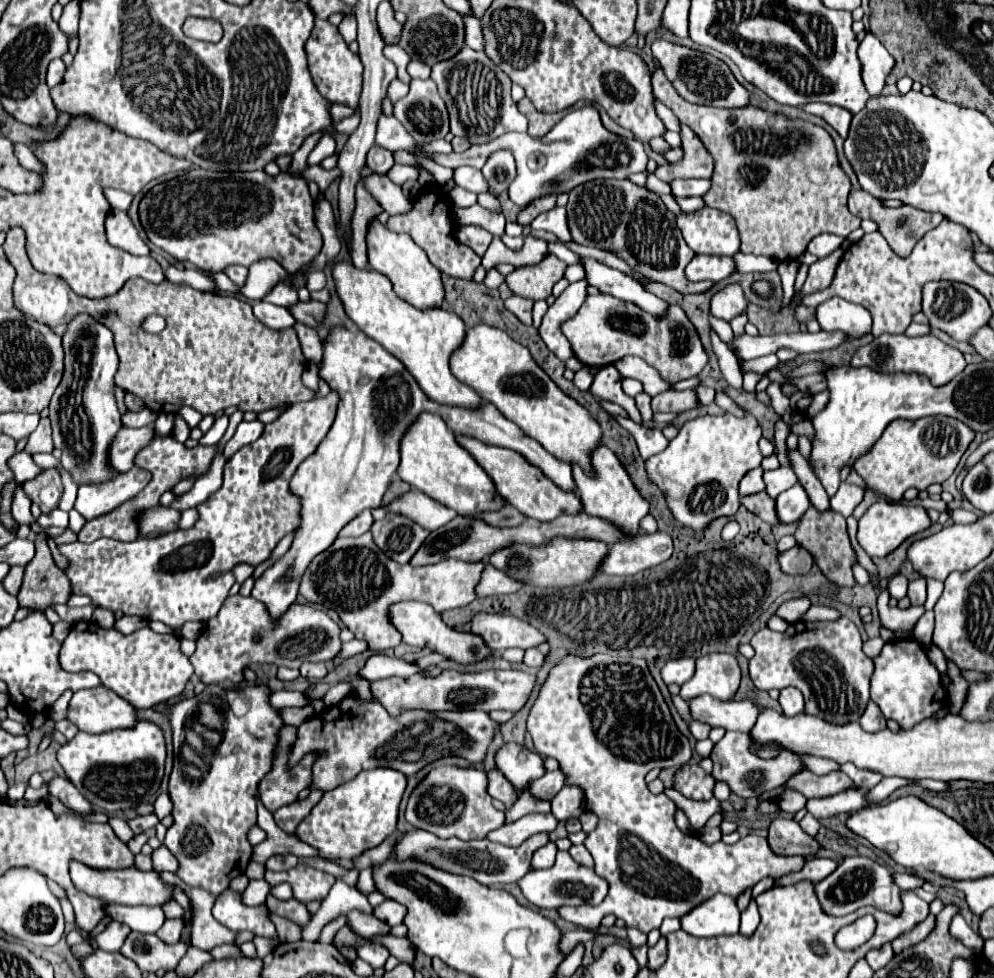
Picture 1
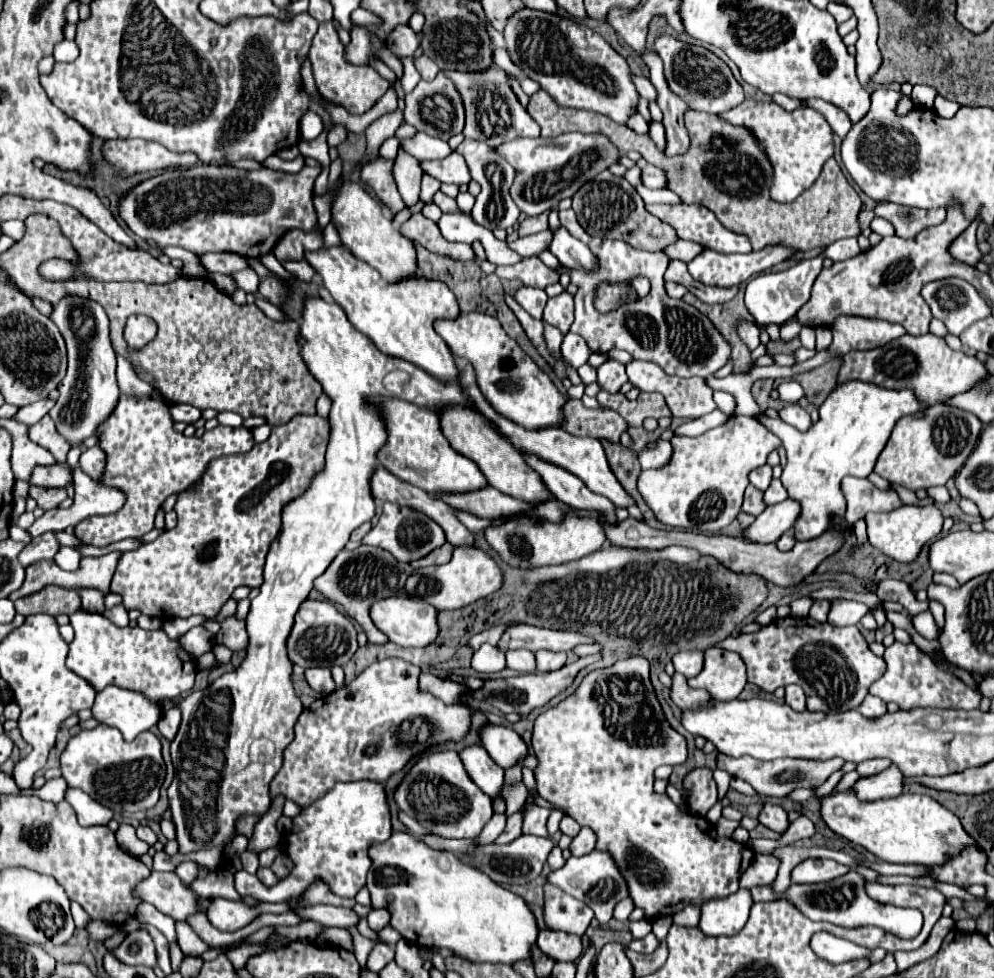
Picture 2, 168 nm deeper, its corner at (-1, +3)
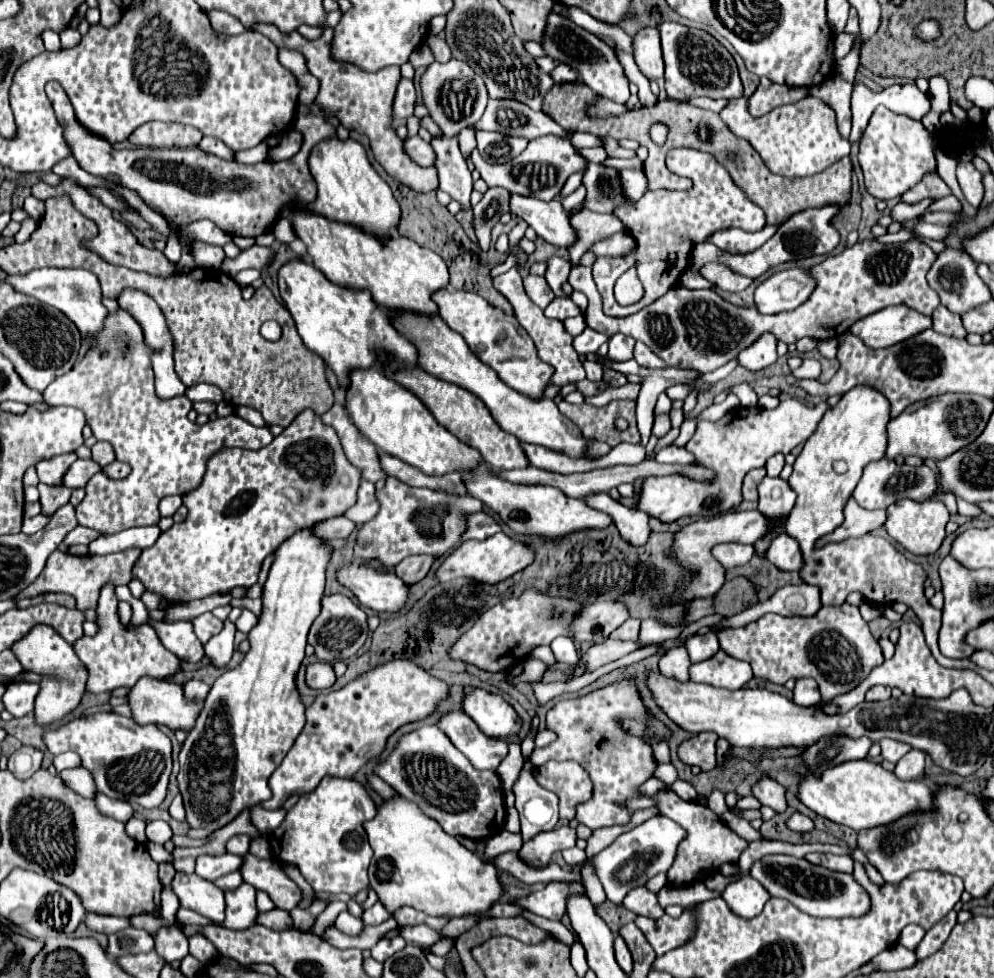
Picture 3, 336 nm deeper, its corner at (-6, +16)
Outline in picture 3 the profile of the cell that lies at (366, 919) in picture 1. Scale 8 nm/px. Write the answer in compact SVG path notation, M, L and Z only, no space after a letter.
M251 852L243 856L243 868L239 868L243 882L253 884L257 890L269 894L281 910L293 910L301 900L299 886L285 874L283 866L275 858L257 858Z

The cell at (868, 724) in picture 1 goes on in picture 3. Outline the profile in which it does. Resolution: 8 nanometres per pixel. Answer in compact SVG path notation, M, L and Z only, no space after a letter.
M873 686L867 692L867 702L879 702L879 700L889 700L891 698L891 688L887 686Z

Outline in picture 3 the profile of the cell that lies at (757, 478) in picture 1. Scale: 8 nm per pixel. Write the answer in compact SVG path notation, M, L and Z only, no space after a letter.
M783 454L771 456L771 458L767 460L767 464L765 464L767 476L779 476L781 470L783 470L783 466L785 466L785 456L783 456Z

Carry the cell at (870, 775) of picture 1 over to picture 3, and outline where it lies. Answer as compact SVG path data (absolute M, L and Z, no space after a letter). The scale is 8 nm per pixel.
M883 738L879 744L881 744L881 756L889 762L899 762L907 752L913 750L909 744L899 742L899 740L891 740L891 738Z

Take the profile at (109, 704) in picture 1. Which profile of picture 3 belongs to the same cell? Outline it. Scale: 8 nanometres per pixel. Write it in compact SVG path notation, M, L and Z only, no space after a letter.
M141 678L129 692L129 706L133 710L133 718L137 724L163 724L167 728L185 730L189 732L199 718L203 708L203 700L187 700L183 684L171 680L157 680L157 678Z

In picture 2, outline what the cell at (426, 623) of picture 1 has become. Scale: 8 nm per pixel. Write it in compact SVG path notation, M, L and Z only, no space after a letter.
M388 597L372 605L370 617L374 625L400 647L426 647L438 637L438 611L426 601L416 601L410 597Z

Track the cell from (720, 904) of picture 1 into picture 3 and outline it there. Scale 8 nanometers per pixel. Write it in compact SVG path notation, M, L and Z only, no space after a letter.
M747 874L737 882L727 884L727 888L723 890L723 900L737 916L743 918L755 918L759 912L763 912L763 906L769 898L771 894Z

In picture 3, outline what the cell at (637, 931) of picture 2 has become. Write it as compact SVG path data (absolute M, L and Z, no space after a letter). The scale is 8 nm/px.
M639 886L629 892L629 896L623 900L623 906L635 914L649 916L649 918L659 918L665 914L665 910L659 904L657 892L647 890L647 886Z

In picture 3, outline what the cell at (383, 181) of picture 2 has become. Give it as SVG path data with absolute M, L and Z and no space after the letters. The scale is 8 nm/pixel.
M259 24L257 30L261 34L267 34L271 38L271 34L275 36L275 44L283 44L287 48L295 48L305 56L307 62L307 70L321 82L321 90L317 94L317 106L321 106L323 110L317 108L319 114L331 112L333 116L339 118L339 122L349 128L349 130L357 130L361 134L365 134L367 138L371 138L371 148L373 154L377 158L377 162L393 176L397 178L401 184L407 184L409 188L415 188L415 192L431 192L437 190L439 182L437 182L437 170L431 168L421 168L415 162L411 162L411 158L407 158L407 154L403 152L403 144L399 140L399 136L395 134L393 128L393 98L397 92L397 84L401 80L401 72L399 66L391 66L391 68L383 68L375 74L363 72L353 64L341 64L331 60L331 28L323 30L323 34L317 40L305 40L299 32L291 32L289 36L281 36L281 32L277 32L273 26L265 26Z

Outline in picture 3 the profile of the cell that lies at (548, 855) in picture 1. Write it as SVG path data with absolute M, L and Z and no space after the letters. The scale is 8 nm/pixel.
M571 848L571 850L563 850L563 858L569 866L575 866L575 864L583 864L585 860L585 850L579 850L579 848Z

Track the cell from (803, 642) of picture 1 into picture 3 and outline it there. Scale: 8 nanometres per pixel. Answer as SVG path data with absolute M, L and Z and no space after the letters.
M851 604L823 606L815 616L779 616L765 614L763 618L741 626L717 632L721 650L731 658L749 662L757 678L773 684L785 684L789 678L815 678L823 700L833 700L861 684L867 674L883 664L881 646L869 632L859 608Z

